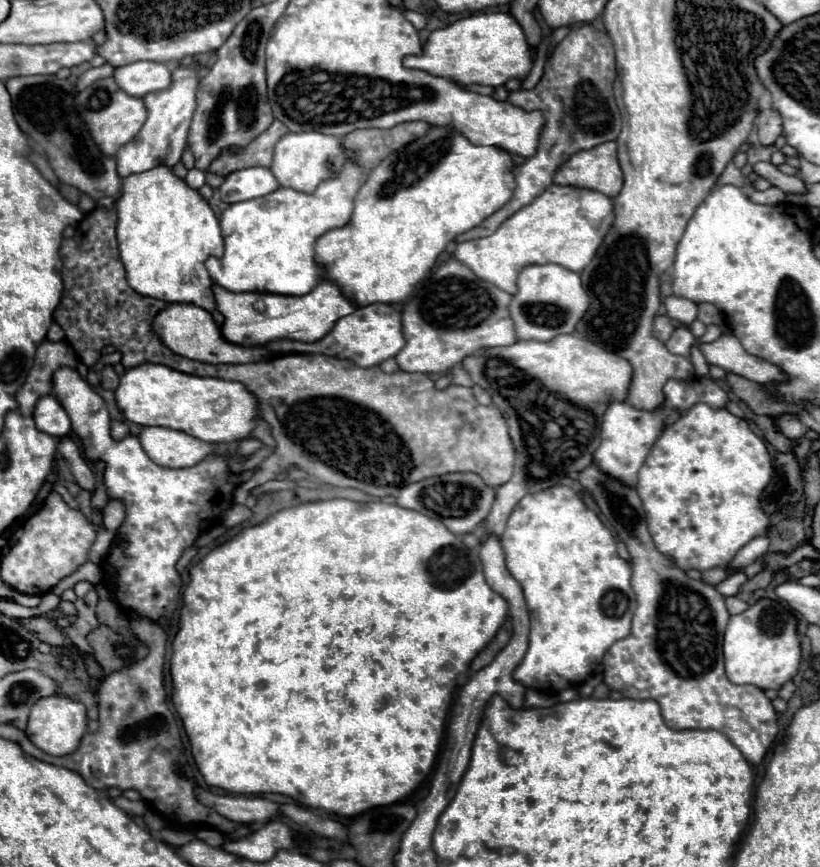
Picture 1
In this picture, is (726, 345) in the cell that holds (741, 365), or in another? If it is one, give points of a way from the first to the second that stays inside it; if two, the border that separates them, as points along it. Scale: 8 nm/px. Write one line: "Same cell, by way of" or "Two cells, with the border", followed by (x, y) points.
Same cell, by way of (731, 356)

